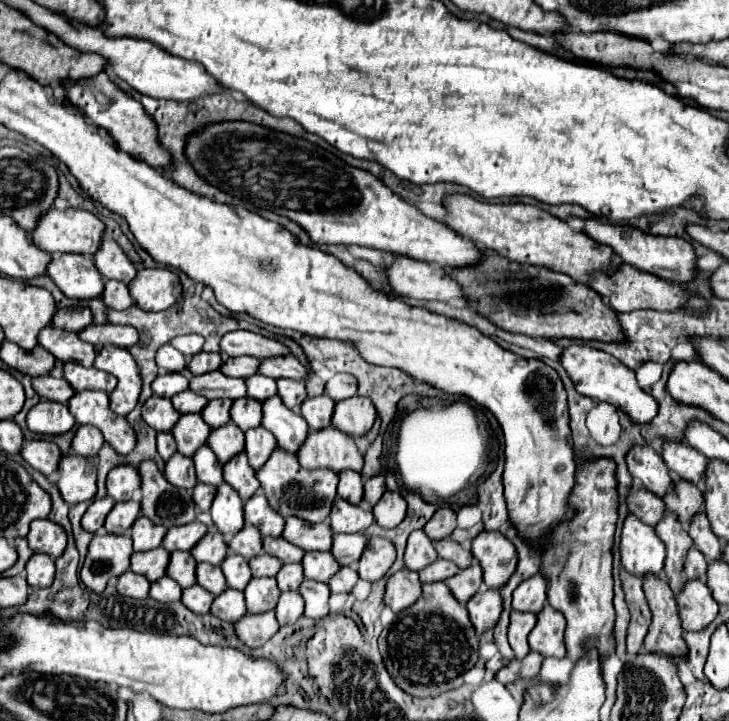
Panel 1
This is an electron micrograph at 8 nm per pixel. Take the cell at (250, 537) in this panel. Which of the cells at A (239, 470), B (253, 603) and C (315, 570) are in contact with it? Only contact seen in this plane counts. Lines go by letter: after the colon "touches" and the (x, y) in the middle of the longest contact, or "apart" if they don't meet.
A: apart
B: apart
C: apart

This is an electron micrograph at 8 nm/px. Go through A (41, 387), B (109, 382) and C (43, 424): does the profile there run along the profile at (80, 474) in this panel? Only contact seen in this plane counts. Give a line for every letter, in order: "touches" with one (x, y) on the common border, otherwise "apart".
A: apart
B: apart
C: apart

